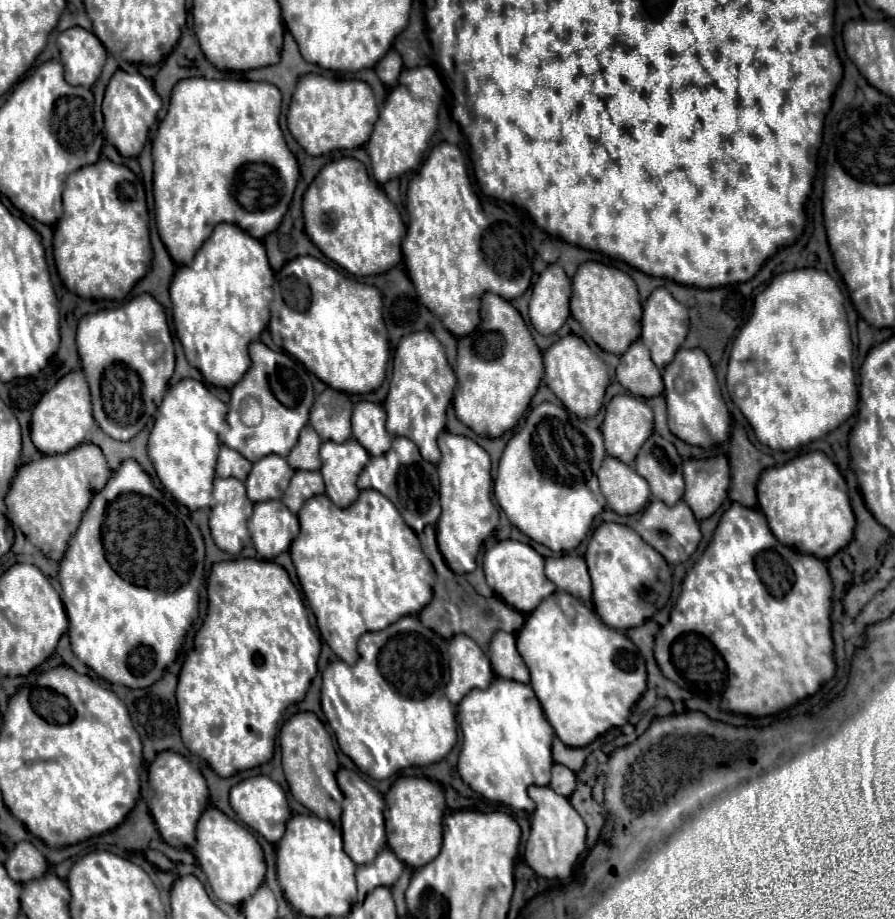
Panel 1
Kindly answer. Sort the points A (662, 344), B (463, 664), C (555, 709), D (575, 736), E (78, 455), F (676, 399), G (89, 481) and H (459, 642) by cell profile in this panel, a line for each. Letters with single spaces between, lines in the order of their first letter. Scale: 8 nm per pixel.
A
B H
C D
E G
F

